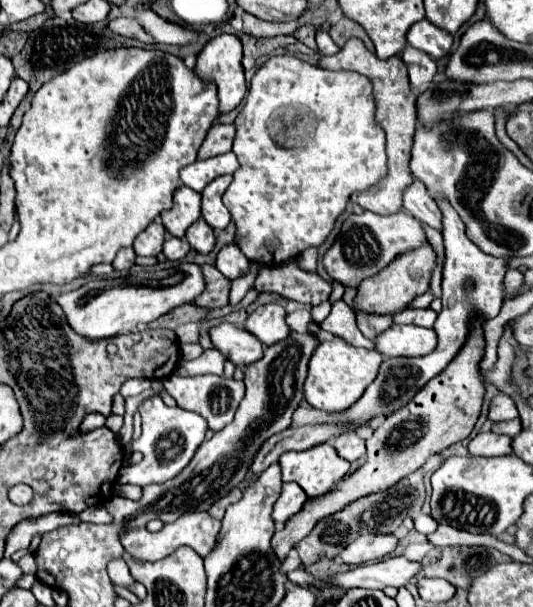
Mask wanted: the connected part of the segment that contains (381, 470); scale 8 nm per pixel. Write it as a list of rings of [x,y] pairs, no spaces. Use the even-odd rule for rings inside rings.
[[[476,321],[472,325],[472,333],[466,341],[466,345],[460,349],[460,353],[452,359],[452,363],[424,385],[424,389],[414,395],[410,403],[406,403],[400,411],[394,411],[388,415],[372,433],[370,439],[366,439],[366,457],[364,463],[358,463],[352,467],[352,471],[324,497],[308,499],[300,513],[290,517],[282,531],[276,531],[272,537],[272,549],[274,553],[284,559],[292,547],[296,547],[312,529],[314,525],[336,513],[342,511],[348,503],[372,495],[376,491],[388,491],[388,487],[394,487],[400,479],[420,469],[426,459],[434,453],[440,453],[448,449],[450,445],[466,439],[480,415],[482,397],[484,397],[484,383],[478,371],[478,363],[484,355],[484,337],[482,337],[482,323]]]

